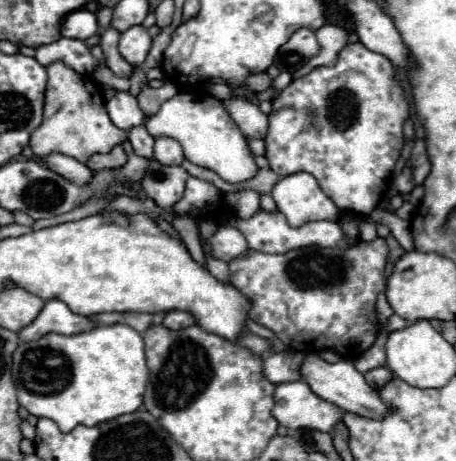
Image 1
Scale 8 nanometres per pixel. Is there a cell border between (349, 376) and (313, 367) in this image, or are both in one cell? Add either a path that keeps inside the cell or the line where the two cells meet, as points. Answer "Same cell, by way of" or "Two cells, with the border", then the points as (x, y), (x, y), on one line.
Same cell, by way of (333, 370)

